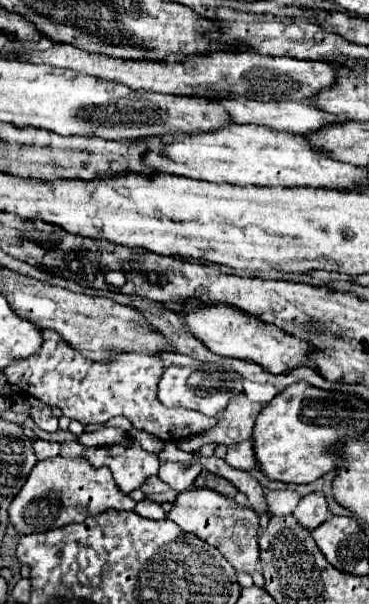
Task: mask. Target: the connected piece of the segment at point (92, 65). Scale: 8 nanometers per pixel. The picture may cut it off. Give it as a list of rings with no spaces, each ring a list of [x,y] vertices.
[[[54,44],[44,52],[22,54],[20,60],[34,64],[48,64],[56,68],[70,68],[76,72],[86,72],[102,80],[118,80],[134,90],[154,90],[182,96],[246,96],[260,102],[266,100],[304,100],[318,92],[332,88],[336,84],[336,70],[326,62],[308,62],[294,58],[264,56],[248,50],[238,52],[214,52],[206,60],[172,60],[172,62],[152,62],[152,60],[118,60],[104,54],[90,54],[74,48],[72,44]]]

